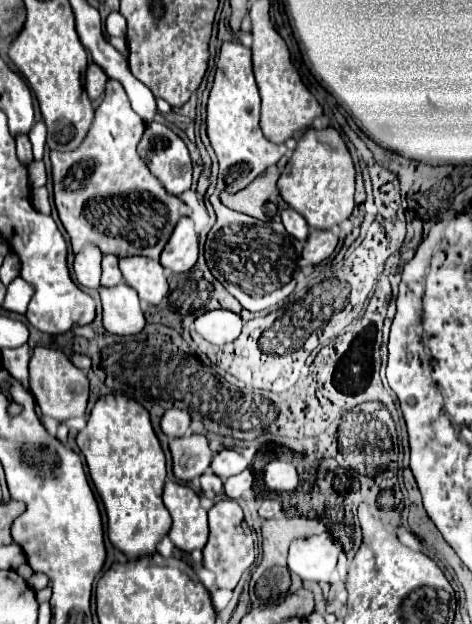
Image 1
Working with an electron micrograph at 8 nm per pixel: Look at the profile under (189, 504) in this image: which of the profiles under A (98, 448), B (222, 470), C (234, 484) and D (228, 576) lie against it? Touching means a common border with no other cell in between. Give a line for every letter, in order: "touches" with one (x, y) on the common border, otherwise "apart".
A: touches (166, 507)
B: apart
C: apart
D: touches (208, 529)

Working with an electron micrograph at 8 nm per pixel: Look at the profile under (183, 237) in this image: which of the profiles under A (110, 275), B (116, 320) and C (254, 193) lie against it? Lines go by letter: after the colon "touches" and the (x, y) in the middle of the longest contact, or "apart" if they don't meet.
A: apart
B: apart
C: apart

